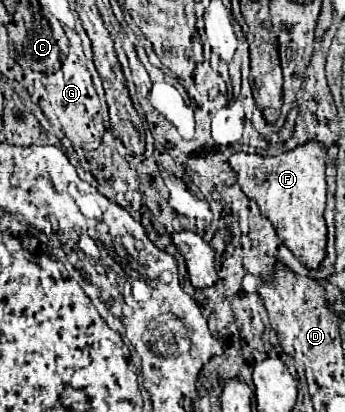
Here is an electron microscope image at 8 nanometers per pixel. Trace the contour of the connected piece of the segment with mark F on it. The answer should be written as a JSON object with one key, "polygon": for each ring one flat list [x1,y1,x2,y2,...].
{"polygon":[[307,142,293,152,275,158,243,156,243,152,229,158,229,166,235,170,237,184,243,194,259,206,261,214,273,224,277,236,293,252,293,256,313,270,317,270,327,256,327,226,323,220,327,194,325,156,327,154,319,142]]}

